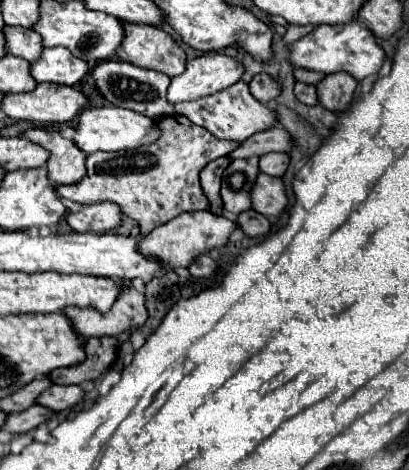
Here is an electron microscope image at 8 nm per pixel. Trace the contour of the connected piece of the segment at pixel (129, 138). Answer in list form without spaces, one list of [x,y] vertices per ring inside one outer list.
[[[87,107],[79,115],[77,123],[77,135],[75,143],[85,153],[97,153],[97,151],[121,151],[121,149],[137,149],[141,145],[151,145],[161,135],[161,129],[155,119],[123,109],[123,107]]]

